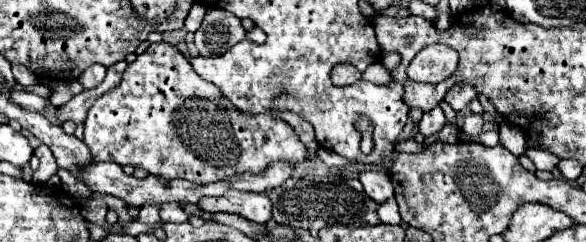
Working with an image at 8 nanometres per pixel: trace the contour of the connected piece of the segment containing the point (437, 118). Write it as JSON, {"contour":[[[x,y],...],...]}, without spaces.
{"contour":[[[435,107],[433,111],[425,113],[423,119],[419,121],[419,133],[423,133],[425,137],[429,135],[435,135],[437,131],[441,131],[445,125],[445,115],[443,115],[443,109],[441,107]]]}

